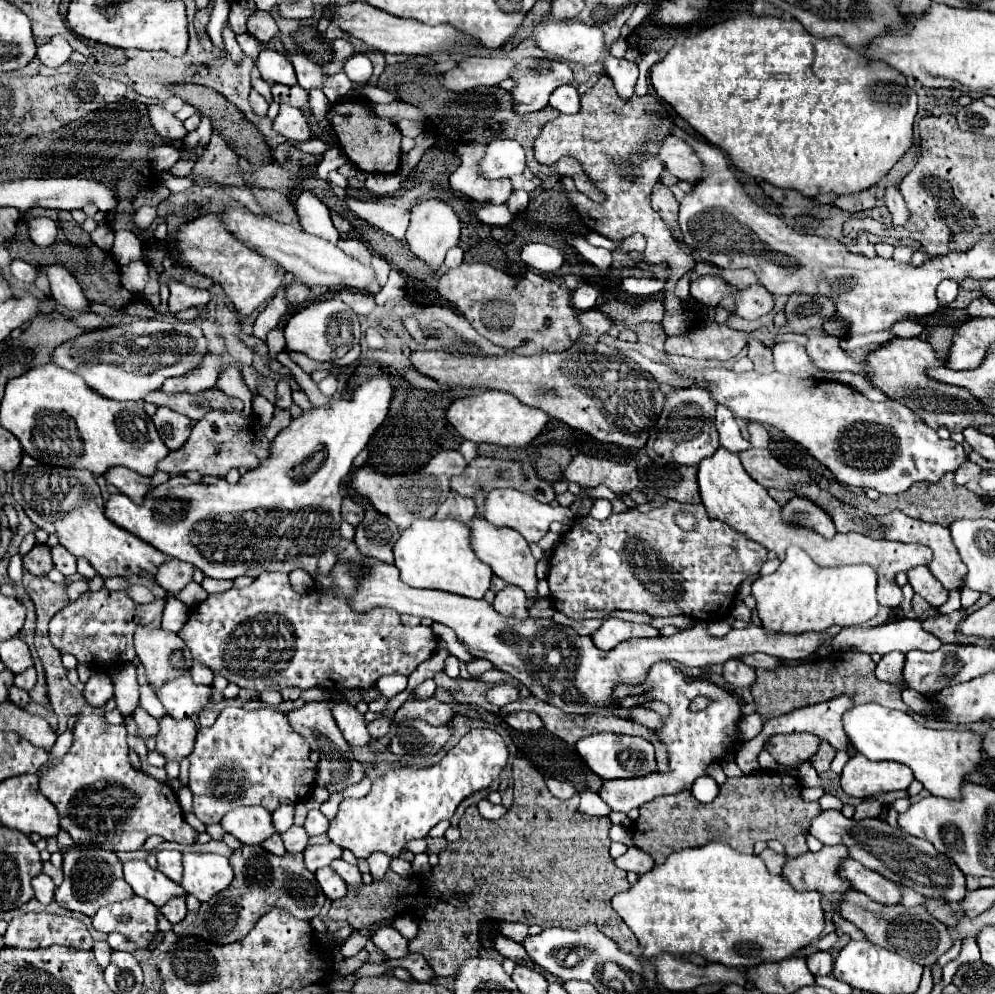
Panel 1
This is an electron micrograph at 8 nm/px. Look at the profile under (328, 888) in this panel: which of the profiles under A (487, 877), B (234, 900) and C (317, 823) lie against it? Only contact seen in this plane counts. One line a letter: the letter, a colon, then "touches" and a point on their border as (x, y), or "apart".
A: touches (341, 897)
B: touches (319, 886)
C: apart

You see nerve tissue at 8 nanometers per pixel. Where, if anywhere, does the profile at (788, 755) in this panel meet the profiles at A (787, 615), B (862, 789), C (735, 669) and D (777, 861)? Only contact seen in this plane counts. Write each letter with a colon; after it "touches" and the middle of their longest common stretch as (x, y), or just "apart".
A: apart
B: apart
C: apart
D: apart

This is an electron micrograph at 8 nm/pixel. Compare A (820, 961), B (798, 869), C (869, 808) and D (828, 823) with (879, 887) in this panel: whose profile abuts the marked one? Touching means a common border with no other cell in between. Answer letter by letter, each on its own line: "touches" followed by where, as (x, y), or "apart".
A: apart
B: touches (844, 876)
C: apart
D: touches (872, 869)

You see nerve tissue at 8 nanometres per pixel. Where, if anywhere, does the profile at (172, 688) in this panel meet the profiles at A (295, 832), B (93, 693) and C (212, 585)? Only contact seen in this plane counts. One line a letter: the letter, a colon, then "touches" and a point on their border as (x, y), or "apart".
A: apart
B: apart
C: apart

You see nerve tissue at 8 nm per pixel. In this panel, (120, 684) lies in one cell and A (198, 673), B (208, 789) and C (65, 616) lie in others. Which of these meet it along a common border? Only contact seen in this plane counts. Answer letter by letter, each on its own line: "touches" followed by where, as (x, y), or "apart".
A: apart
B: apart
C: touches (125, 663)

